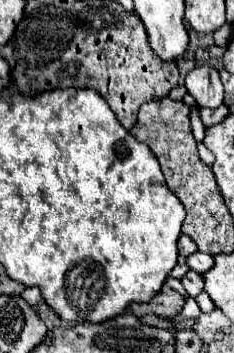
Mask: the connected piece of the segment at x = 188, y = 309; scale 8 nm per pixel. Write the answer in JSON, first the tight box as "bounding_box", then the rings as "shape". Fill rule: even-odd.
{"bounding_box":[180,297,200,319],"shape":[[[186,297],[186,303],[184,303],[180,315],[182,315],[184,319],[196,319],[196,317],[200,315],[200,309],[198,309],[198,305],[196,305],[196,301],[194,301],[192,297]]]}

